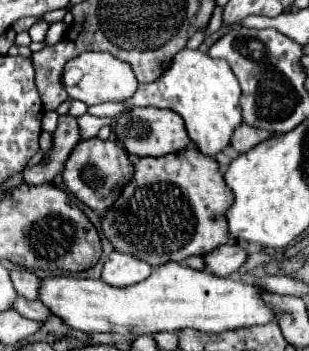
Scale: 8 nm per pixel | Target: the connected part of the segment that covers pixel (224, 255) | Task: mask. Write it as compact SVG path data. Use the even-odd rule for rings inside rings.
M221 245L203 257L205 269L217 277L235 275L239 267L245 263L247 253L241 245Z

